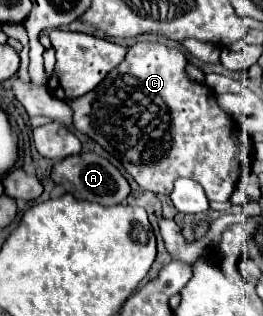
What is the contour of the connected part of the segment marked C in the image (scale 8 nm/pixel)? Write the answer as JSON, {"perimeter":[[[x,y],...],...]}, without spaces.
{"perimeter":[[[147,40],[135,42],[125,60],[111,70],[95,90],[69,102],[73,108],[73,126],[113,154],[143,190],[169,196],[173,182],[185,176],[199,182],[209,200],[227,202],[231,200],[235,184],[241,178],[237,156],[241,130],[227,114],[223,114],[213,92],[205,84],[189,80],[185,66],[187,58],[179,44]]]}

